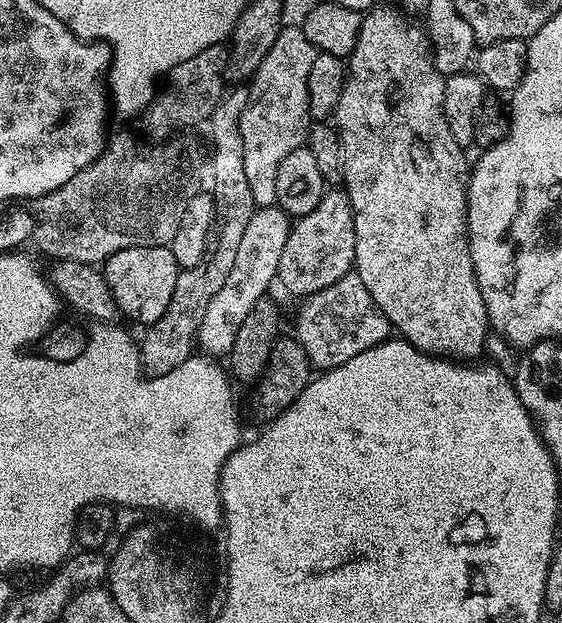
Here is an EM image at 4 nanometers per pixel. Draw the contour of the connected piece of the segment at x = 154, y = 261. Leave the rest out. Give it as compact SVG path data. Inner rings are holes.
M170 245L161 247L133 247L111 255L105 261L102 272L107 277L113 300L117 300L119 313L124 319L150 324L165 316L169 300L173 300L173 288L177 288L179 265Z

